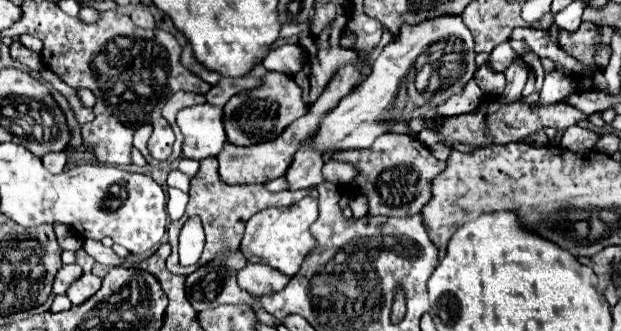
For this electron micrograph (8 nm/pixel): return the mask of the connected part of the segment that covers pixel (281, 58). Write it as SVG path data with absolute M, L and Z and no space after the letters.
M284 44L276 50L272 50L264 58L264 68L266 70L276 70L282 74L294 74L300 70L302 62L306 60L306 50L298 44Z

